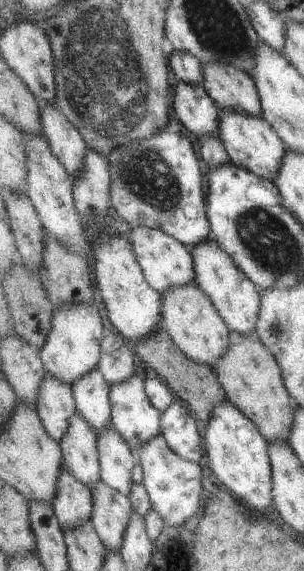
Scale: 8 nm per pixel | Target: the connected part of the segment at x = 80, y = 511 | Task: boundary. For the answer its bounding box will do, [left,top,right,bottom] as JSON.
[52,462,95,530]

